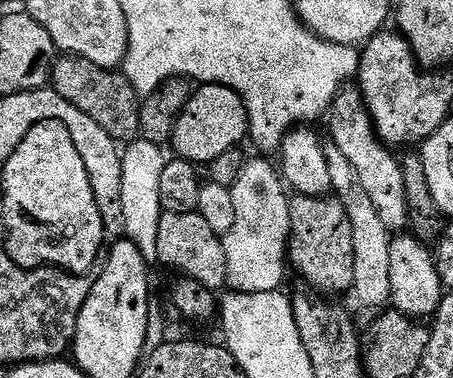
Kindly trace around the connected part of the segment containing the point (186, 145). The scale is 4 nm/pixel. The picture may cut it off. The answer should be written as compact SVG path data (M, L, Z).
M199 85L194 90L181 115L181 119L175 128L173 146L179 152L178 156L184 161L190 161L192 166L207 165L210 161L222 162L242 141L246 142L249 137L249 126L247 124L247 108L245 103L239 98L239 94L234 93L229 87L224 85Z

